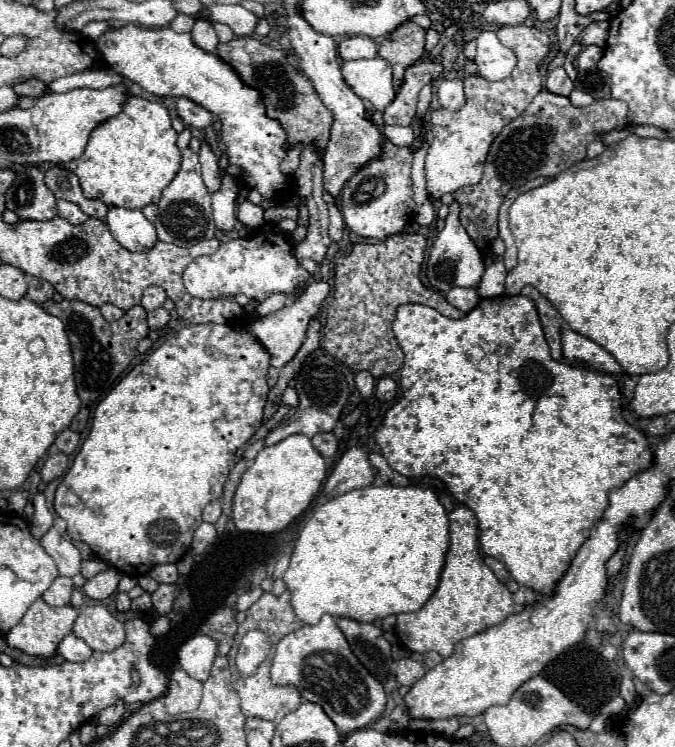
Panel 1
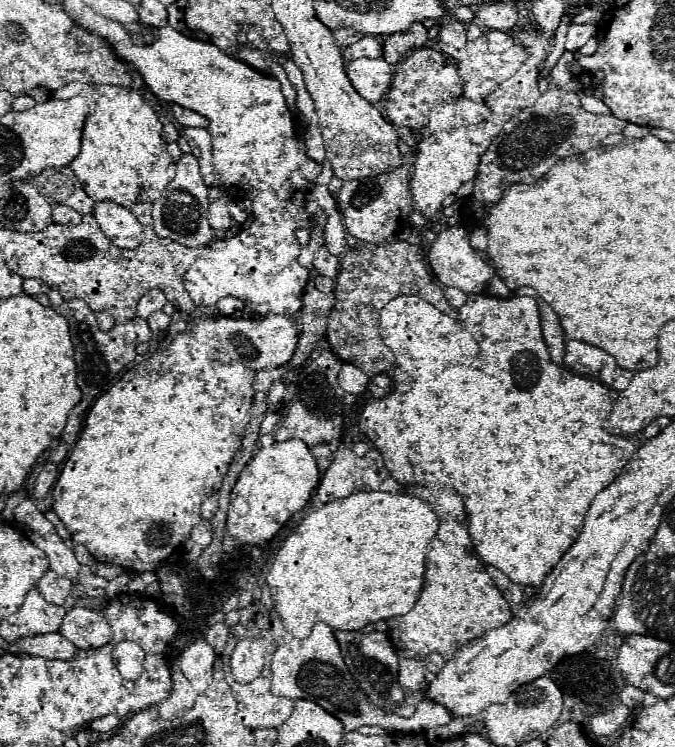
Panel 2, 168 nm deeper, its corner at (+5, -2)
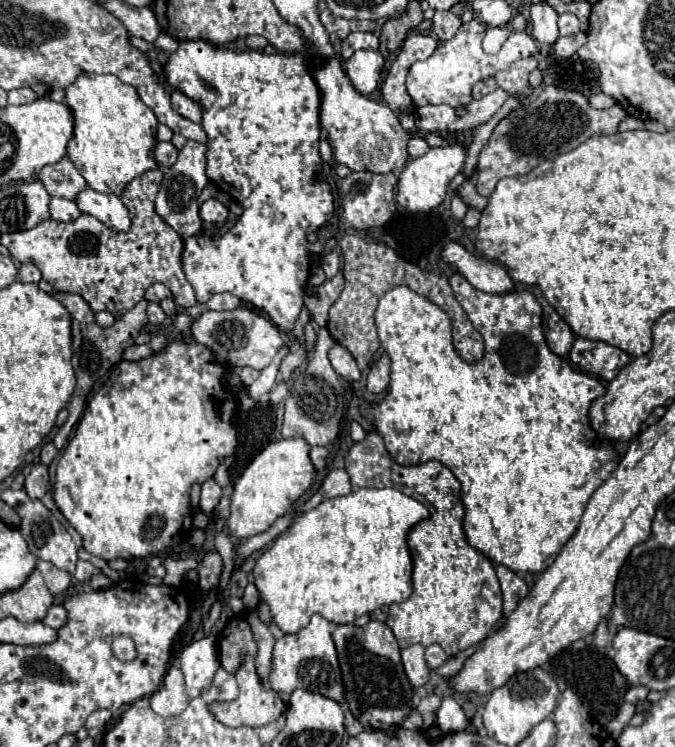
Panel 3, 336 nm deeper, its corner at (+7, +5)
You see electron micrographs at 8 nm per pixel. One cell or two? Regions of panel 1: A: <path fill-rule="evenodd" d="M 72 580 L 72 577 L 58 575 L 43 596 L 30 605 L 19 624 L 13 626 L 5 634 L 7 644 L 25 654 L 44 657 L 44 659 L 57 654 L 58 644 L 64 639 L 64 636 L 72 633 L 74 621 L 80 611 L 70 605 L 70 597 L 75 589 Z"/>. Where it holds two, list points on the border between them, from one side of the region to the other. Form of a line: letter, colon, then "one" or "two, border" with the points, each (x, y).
A: two, border (41, 598), (51, 605), (69, 604)

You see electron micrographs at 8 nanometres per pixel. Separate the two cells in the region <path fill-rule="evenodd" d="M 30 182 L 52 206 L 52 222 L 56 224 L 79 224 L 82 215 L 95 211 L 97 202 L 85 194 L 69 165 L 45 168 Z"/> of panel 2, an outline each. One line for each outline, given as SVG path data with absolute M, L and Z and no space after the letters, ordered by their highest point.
M69 165L45 168L42 172L39 172L35 178L31 179L30 182L36 186L43 198L45 198L52 207L58 203L65 204L65 206L70 206L82 215L92 214L93 211L95 211L97 202L85 194L79 179L75 176L73 170L69 168Z
M58 203L52 207L52 222L56 222L56 224L74 225L81 221L82 214L73 210L70 206Z

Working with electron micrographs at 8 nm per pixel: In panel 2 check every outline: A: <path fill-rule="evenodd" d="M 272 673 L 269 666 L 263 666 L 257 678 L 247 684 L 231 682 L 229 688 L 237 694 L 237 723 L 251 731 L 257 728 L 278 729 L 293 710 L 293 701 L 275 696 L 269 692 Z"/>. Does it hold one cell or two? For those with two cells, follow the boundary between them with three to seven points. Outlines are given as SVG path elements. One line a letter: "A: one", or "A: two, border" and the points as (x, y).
A: one

